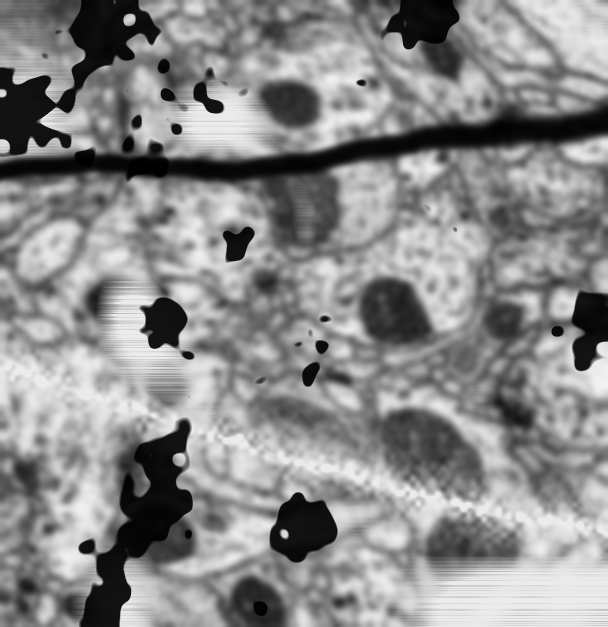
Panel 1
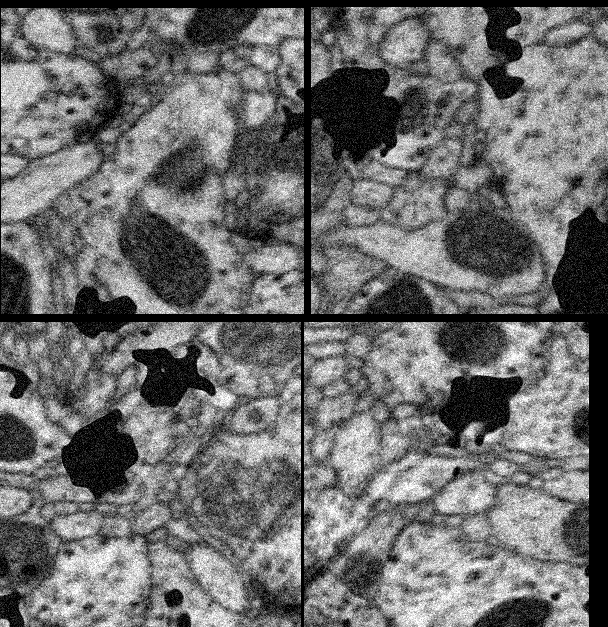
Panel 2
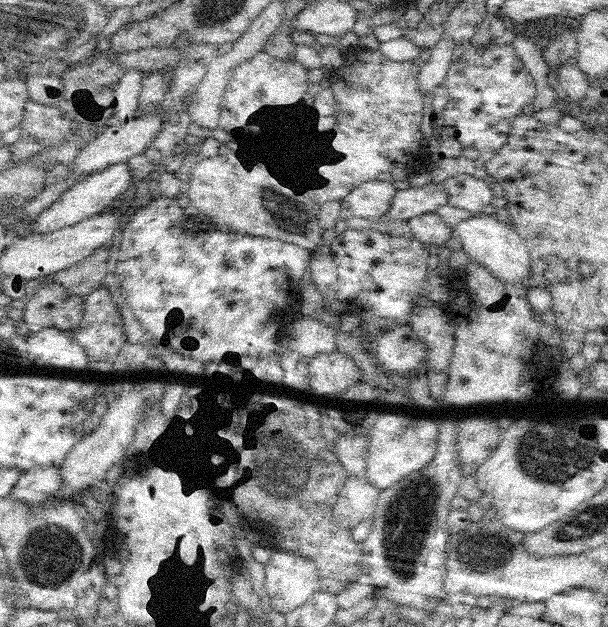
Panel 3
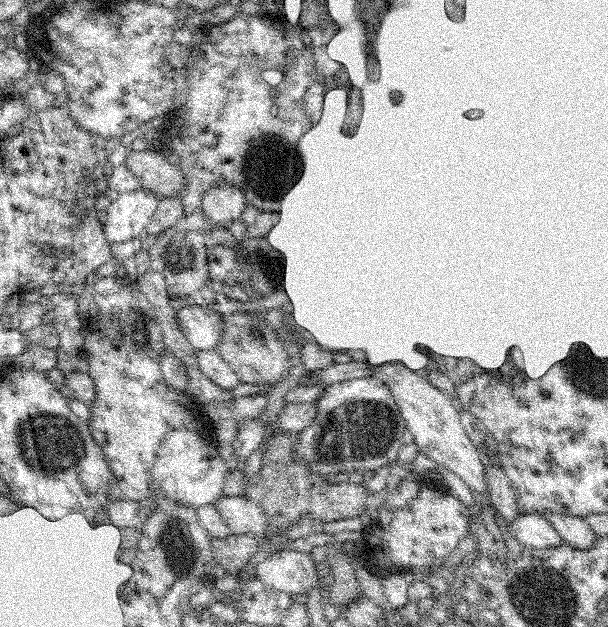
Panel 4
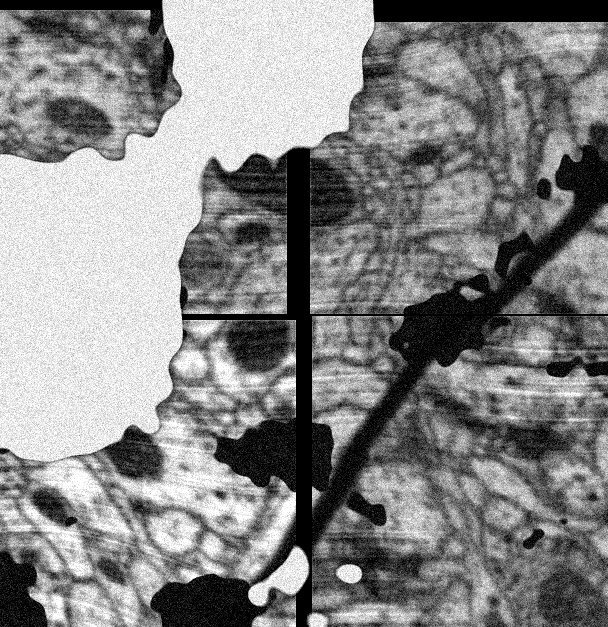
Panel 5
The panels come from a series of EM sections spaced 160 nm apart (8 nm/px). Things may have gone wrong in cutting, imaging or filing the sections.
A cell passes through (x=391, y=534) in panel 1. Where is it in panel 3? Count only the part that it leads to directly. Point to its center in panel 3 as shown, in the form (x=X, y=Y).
(x=290, y=581)

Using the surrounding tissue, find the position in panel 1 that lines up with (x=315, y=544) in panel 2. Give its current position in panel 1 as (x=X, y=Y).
(x=548, y=206)

